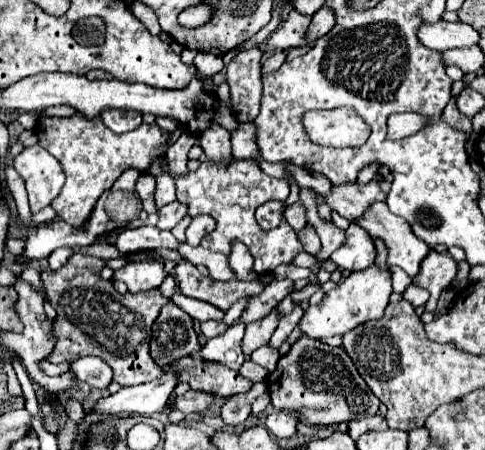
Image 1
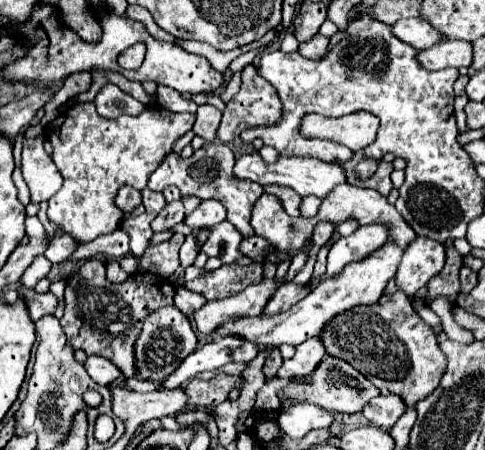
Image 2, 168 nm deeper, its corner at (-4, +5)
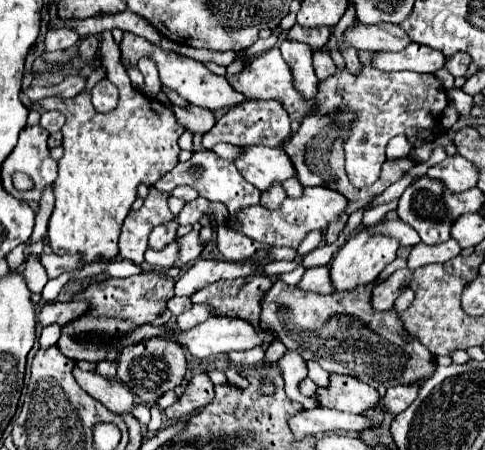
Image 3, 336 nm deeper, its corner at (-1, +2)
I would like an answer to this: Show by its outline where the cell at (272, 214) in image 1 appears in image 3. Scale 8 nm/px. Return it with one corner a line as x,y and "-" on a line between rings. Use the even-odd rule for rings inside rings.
304,187
302,195
298,199
286,197
282,201
282,205
276,211
270,211
262,205
250,205
238,211
238,215
228,219
228,227
234,231
240,231
242,235
250,237
252,241
260,241
260,243
268,243
274,247
292,247
298,249
298,245
302,243
302,239
314,231
320,229
324,231
326,225
330,221
334,221
334,217
338,217
338,213
342,213
342,209
346,209
346,199
338,193
334,193
332,189
324,189
324,187
-
236,217
240,221
240,229
236,229

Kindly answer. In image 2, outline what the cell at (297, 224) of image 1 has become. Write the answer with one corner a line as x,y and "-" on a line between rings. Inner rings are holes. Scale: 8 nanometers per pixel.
267,186
265,192
269,192
269,194
281,198
281,204
283,204
283,208
285,208
285,212
287,212
289,216
293,216
293,218
301,216
301,212
299,212
301,196
293,194
293,190
289,190
289,188
281,188
281,186

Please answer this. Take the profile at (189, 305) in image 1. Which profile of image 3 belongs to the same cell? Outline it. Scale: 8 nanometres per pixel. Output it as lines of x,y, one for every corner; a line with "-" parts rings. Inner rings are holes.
172,297
170,301
168,301
168,309
172,311
172,315
176,317
176,315
180,315
180,313
184,313
186,309
190,309
192,307
192,301
190,301
190,297

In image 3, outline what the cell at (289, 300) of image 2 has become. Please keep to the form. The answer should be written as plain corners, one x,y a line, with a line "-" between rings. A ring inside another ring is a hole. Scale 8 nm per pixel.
314,267
314,269
306,269
304,279
298,285
300,289
306,291
314,291
320,295
328,295
334,293
334,285
330,281
330,267

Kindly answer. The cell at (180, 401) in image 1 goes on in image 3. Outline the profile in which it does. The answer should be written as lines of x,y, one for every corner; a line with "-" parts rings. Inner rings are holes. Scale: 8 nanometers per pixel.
74,367
72,373
76,383
112,413
128,413
134,407
134,395
122,385
122,381
102,377
94,371
82,371
80,367

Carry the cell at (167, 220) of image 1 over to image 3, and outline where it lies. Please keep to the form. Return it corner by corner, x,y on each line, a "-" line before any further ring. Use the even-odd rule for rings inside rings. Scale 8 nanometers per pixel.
174,219
170,225
160,225
158,229
154,229
154,231
150,233
150,239
148,239
150,249
162,251
168,243
176,241
176,229
178,229
178,221
176,221
176,219

